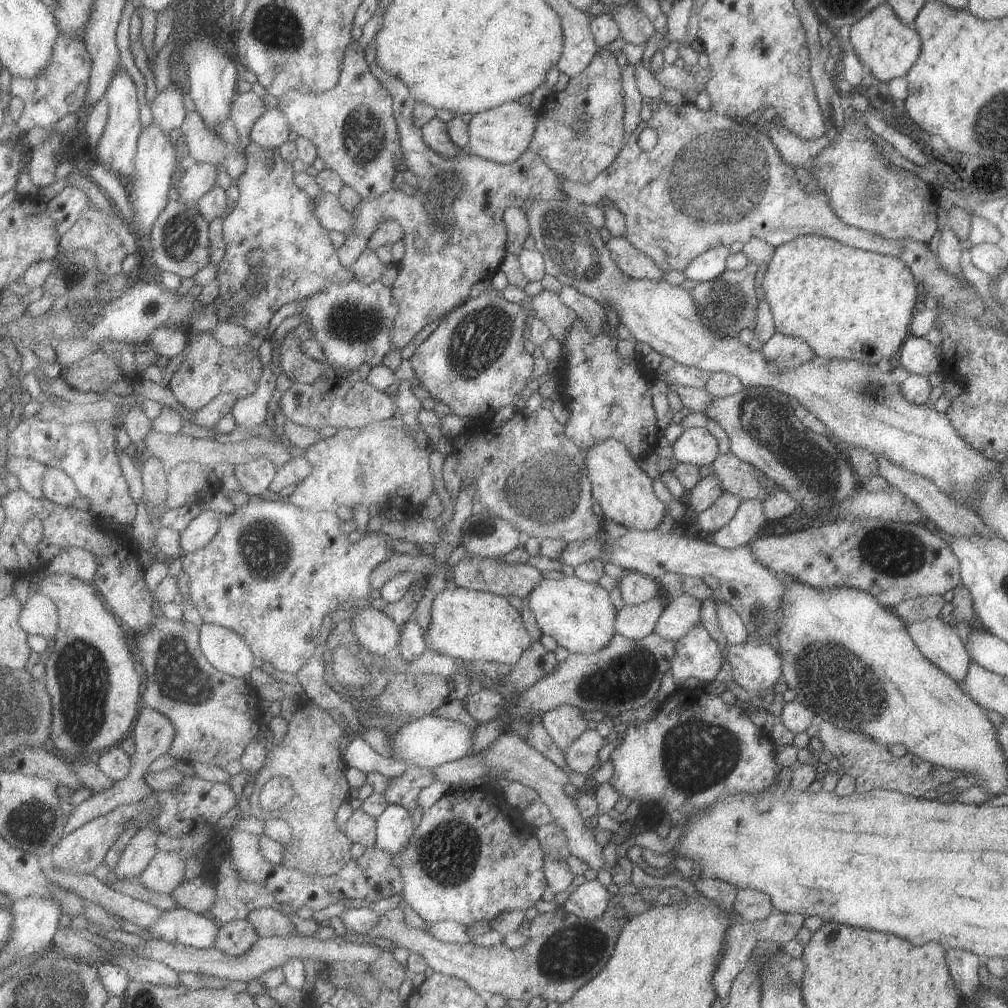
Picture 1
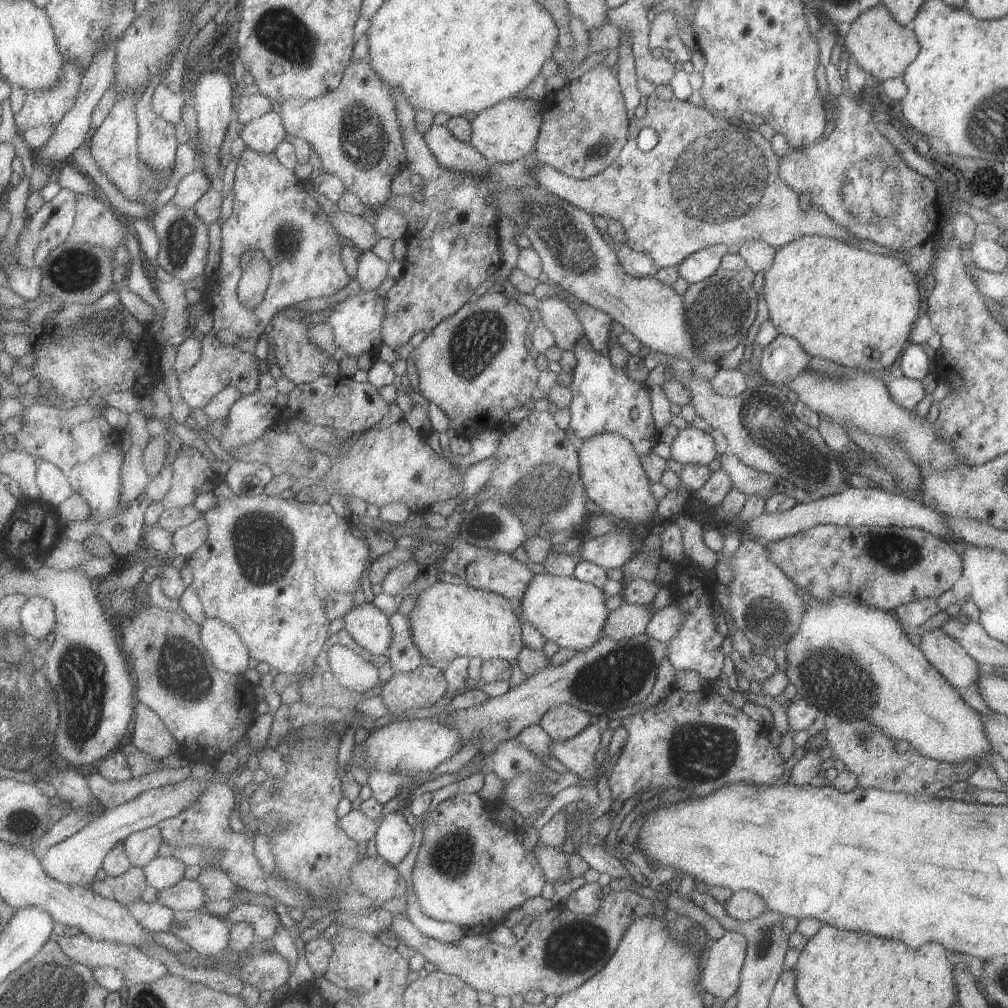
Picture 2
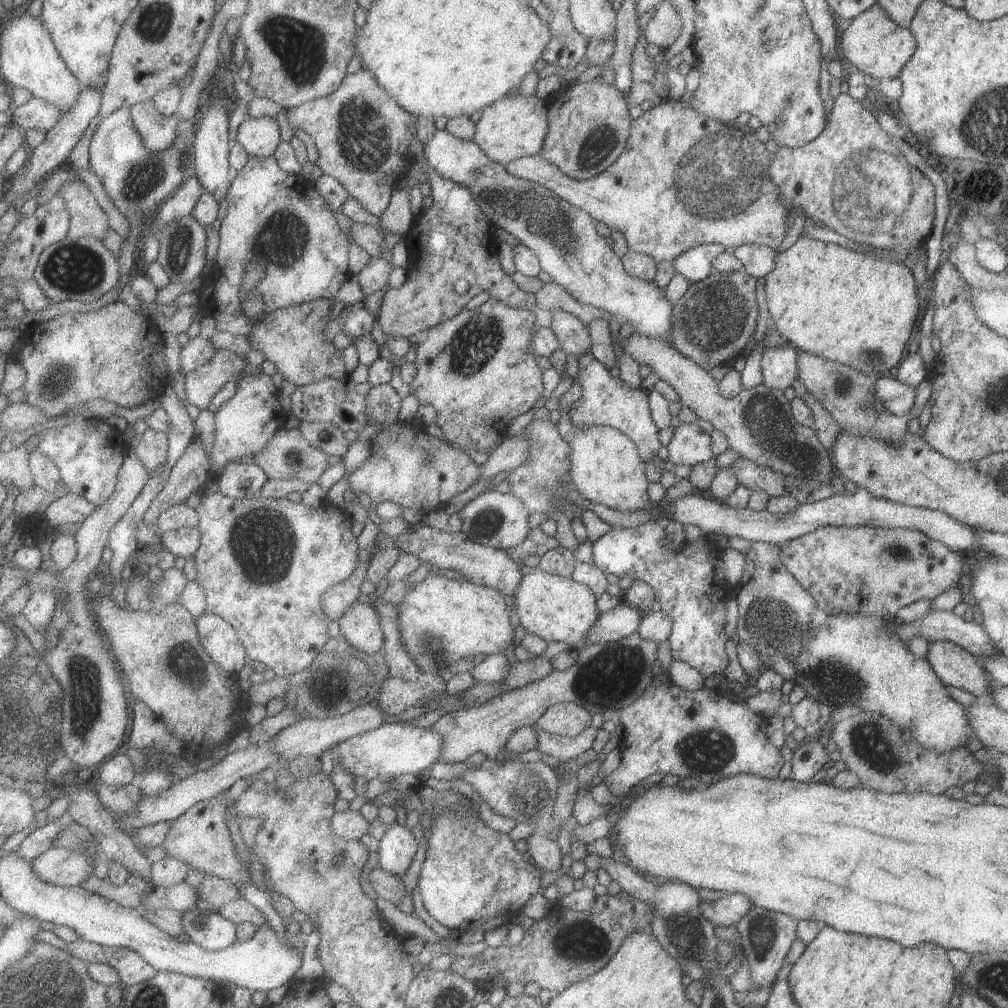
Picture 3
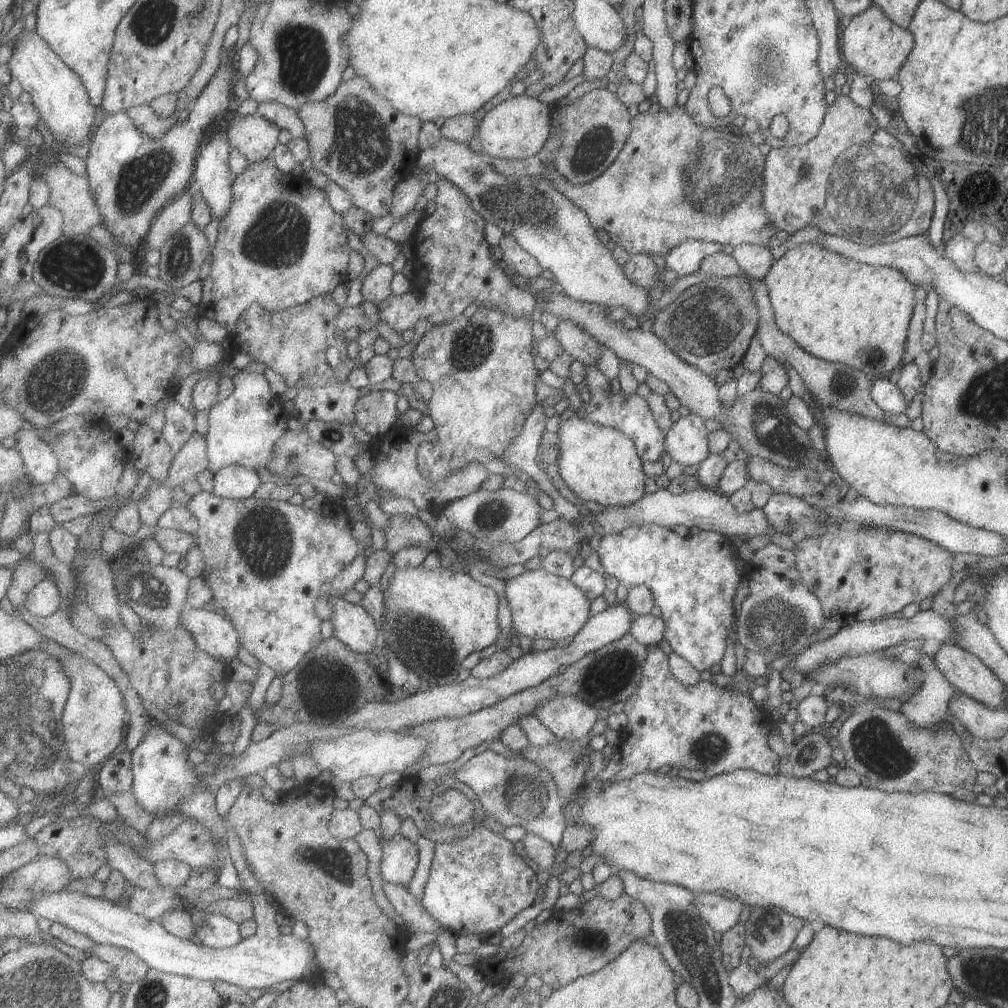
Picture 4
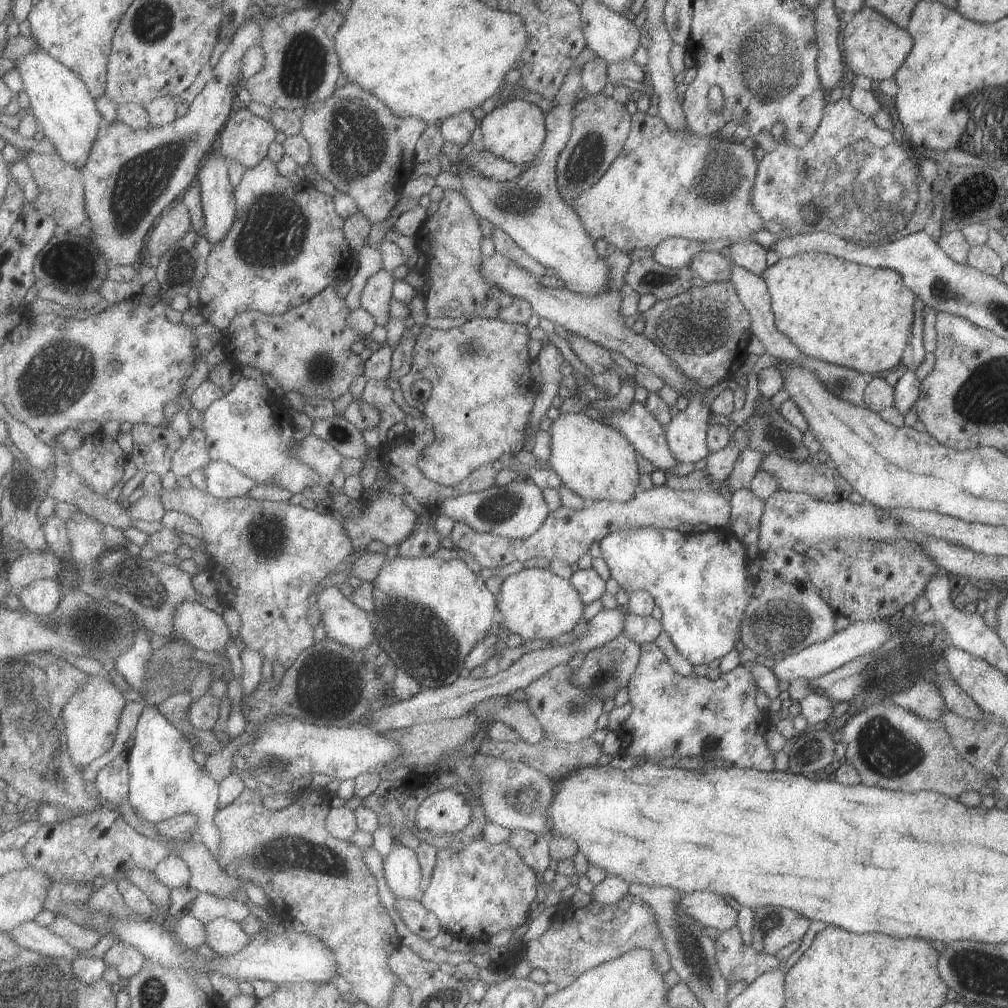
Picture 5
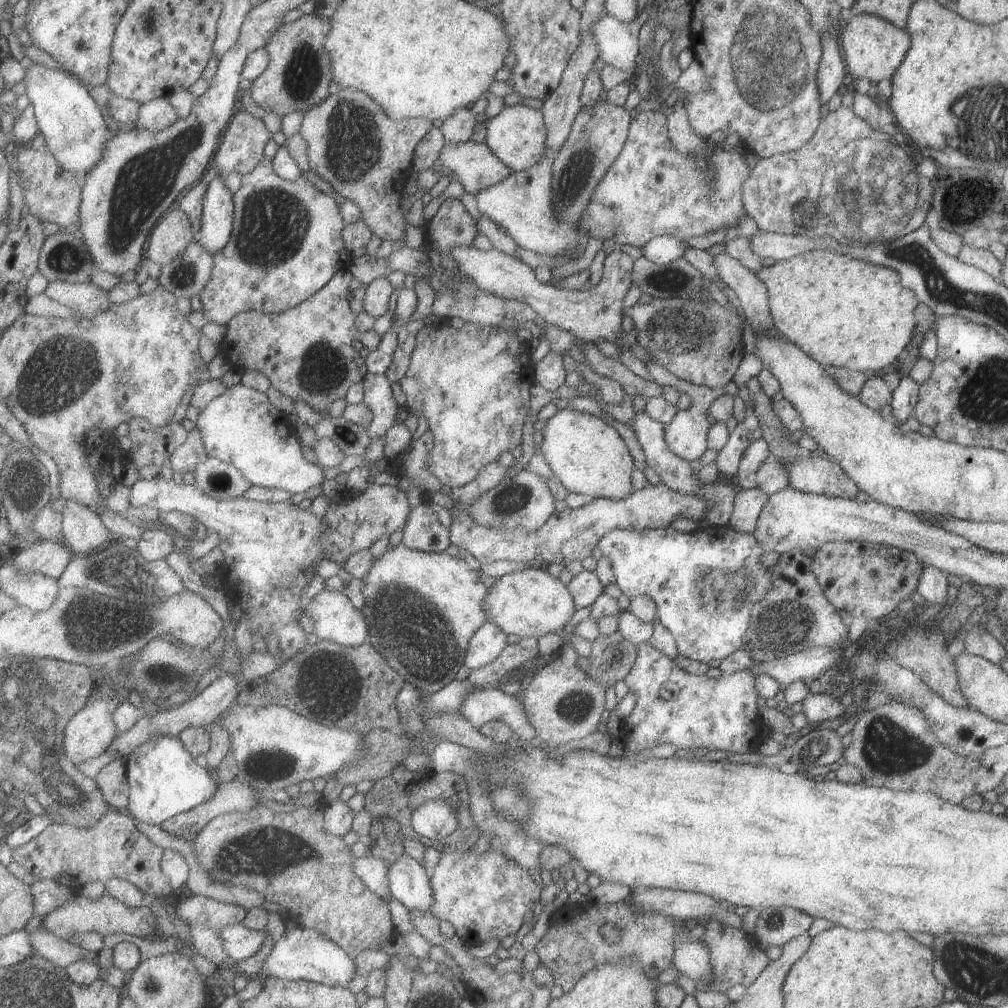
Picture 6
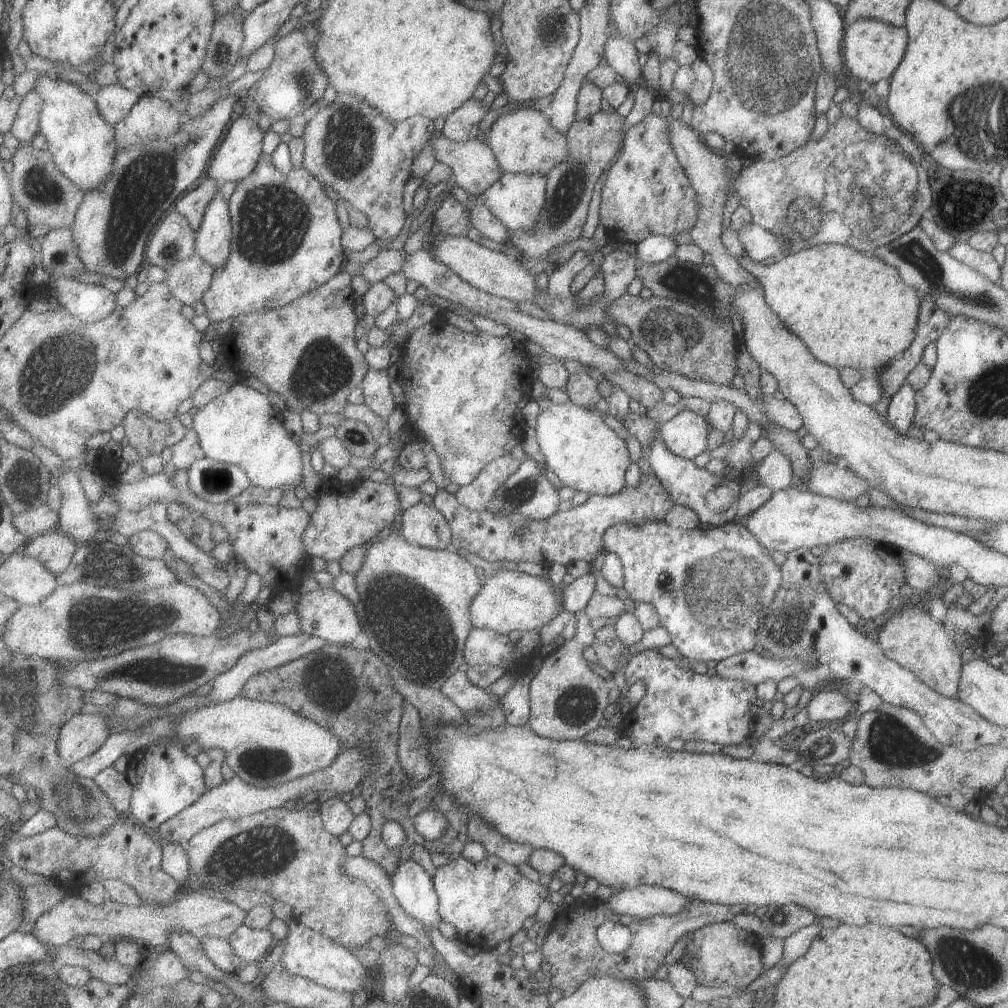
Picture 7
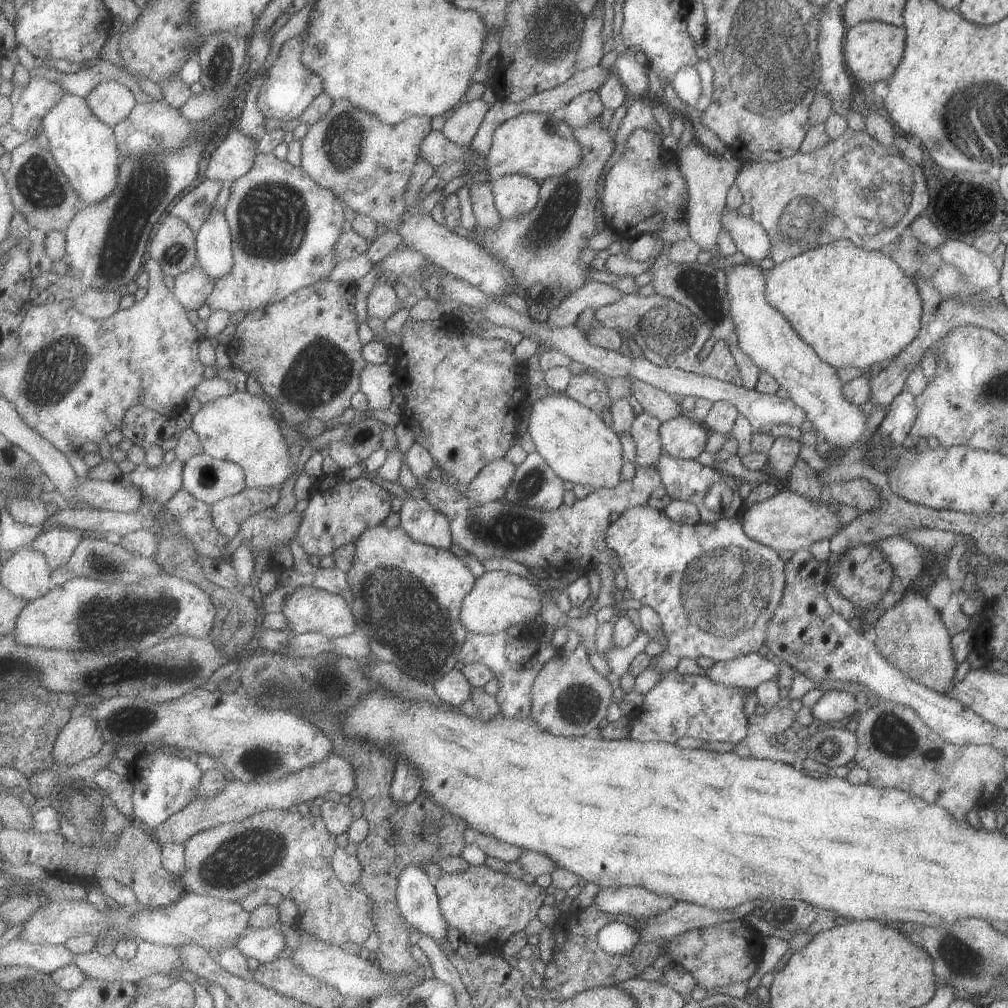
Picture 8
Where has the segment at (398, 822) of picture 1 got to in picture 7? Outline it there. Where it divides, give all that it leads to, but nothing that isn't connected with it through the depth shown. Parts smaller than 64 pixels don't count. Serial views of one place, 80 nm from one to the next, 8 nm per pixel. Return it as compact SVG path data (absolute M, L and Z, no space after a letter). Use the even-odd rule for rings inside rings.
M417 861L403 863L394 874L394 893L401 906L423 926L439 926L442 916L439 912L440 898L425 868Z

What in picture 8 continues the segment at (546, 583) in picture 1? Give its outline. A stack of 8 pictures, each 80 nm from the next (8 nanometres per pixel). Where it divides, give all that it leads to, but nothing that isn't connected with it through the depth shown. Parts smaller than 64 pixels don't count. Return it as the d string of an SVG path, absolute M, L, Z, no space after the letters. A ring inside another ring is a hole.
M502 571L484 572L463 601L461 622L469 632L487 635L509 630L513 623L522 625L525 630L534 628L531 619L541 608L538 594L538 587L533 585L531 577L524 579Z

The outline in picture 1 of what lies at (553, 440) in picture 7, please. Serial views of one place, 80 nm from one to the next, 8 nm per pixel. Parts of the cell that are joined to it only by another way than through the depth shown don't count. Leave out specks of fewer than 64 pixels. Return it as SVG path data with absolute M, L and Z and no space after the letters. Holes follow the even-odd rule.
M605 440L584 451L585 470L589 478L594 501L601 507L603 519L619 524L626 529L640 531L656 530L664 518L667 508L653 493L652 480L639 468L636 459L627 454L615 440Z

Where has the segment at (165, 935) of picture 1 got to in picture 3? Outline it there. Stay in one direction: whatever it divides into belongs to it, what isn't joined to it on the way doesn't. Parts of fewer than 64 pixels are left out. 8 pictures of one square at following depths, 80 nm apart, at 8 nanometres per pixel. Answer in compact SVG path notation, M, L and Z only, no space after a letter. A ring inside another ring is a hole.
M199 905L184 914L185 933L190 940L210 951L239 942L238 925L211 906Z

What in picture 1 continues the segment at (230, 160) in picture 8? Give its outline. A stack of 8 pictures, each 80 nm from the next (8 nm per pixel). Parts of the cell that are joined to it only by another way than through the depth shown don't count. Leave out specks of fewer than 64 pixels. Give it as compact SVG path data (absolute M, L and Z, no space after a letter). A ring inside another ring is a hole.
M277 108L261 116L251 132L251 141L263 148L279 149L294 138L287 114Z

